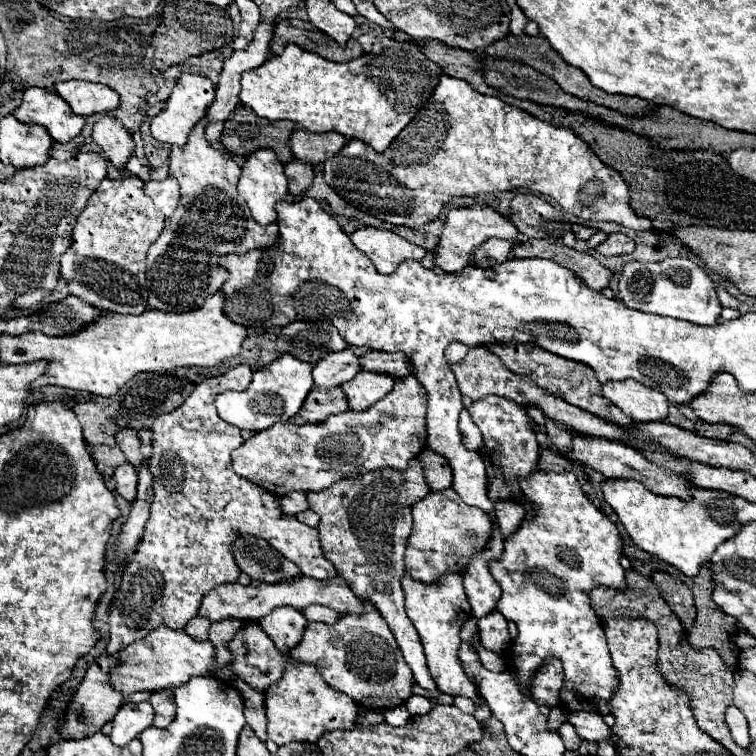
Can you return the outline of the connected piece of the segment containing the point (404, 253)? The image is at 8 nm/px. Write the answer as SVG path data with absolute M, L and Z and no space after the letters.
M364 227L352 233L352 243L372 259L374 267L382 275L394 273L400 261L406 259L420 261L426 255L426 249L422 249L420 245L408 243L406 239L402 239L392 231L382 231L374 227Z

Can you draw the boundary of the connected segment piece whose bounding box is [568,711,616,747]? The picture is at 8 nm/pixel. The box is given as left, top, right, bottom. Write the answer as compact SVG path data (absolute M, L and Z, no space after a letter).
M580 711L580 713L570 713L568 721L576 727L578 735L586 741L608 741L610 745L616 747L614 743L614 733L612 729L604 723L600 713L590 713L590 711Z

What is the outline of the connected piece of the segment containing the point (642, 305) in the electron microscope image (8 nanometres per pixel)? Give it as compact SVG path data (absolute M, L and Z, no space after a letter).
M682 257L664 259L658 263L638 263L638 261L626 263L618 281L618 295L622 303L630 309L670 315L698 325L718 323L720 311L722 311L714 283L708 277L708 273L692 259L682 259Z

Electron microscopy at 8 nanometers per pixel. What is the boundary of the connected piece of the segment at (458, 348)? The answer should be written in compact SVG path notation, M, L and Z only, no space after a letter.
M452 343L446 351L444 351L444 357L448 363L458 363L464 359L464 355L468 353L468 347L462 345L462 343Z

